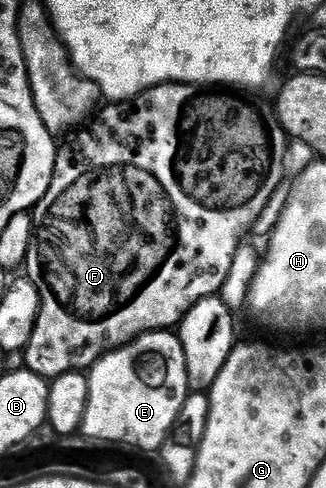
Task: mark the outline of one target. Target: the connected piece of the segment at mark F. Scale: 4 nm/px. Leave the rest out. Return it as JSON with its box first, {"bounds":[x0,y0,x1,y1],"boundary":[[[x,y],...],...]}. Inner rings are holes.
{"bounds":[23,82,290,380],"boundary":[[[166,82],[163,86],[144,90],[139,97],[131,98],[128,102],[102,105],[92,119],[94,122],[90,121],[84,128],[78,129],[69,139],[74,138],[58,149],[51,184],[43,200],[39,200],[31,211],[33,243],[25,257],[23,270],[39,292],[41,307],[35,320],[35,332],[31,332],[31,340],[24,348],[25,369],[46,380],[76,370],[88,371],[110,350],[134,342],[152,330],[176,327],[196,302],[220,295],[228,272],[231,271],[232,258],[245,238],[244,234],[254,229],[273,194],[286,181],[285,155],[290,148],[285,129],[277,119],[276,109],[270,103],[268,106],[265,102],[252,102],[237,94],[240,93],[218,92],[197,84]]]}

